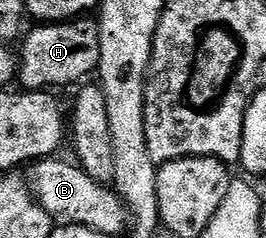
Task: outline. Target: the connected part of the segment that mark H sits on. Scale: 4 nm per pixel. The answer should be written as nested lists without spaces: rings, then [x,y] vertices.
[[[93,19],[41,23],[36,26],[38,29],[30,28],[24,34],[19,48],[19,85],[22,90],[57,91],[60,85],[76,86],[100,70],[101,27],[96,20],[89,20]]]

